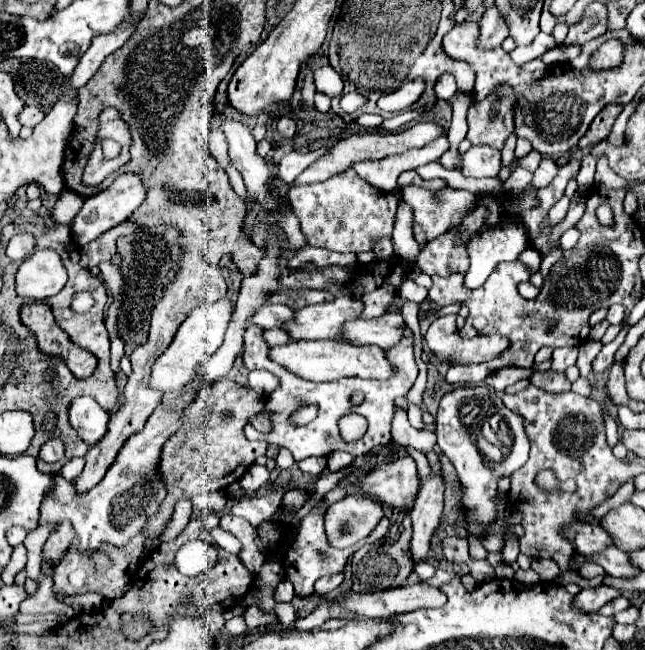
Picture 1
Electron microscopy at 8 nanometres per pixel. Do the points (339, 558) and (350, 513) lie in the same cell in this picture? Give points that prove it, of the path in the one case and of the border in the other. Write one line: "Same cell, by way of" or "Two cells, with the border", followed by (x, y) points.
Two cells, with the border (325, 528), (326, 537), (334, 549), (347, 549), (358, 541), (365, 539), (384, 516)

